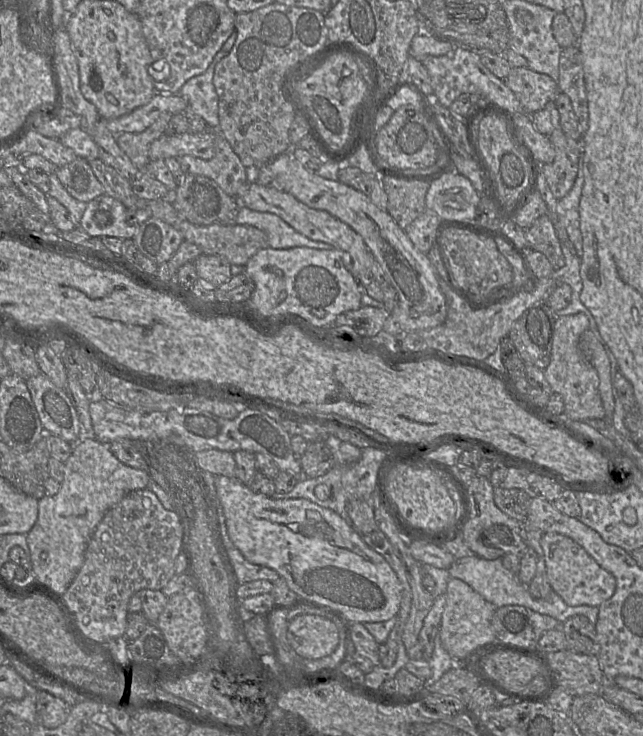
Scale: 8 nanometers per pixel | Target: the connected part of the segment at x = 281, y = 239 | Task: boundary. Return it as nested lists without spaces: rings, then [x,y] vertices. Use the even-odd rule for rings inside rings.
[[[241,204],[236,224],[253,226],[263,231],[267,235],[268,247],[272,249],[309,247],[331,250],[334,248],[328,243],[309,239],[275,214],[254,211]]]

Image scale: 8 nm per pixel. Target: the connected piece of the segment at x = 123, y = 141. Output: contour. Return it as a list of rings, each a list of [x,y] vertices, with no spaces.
[[[164,112],[143,132],[123,133],[117,136],[117,144],[139,170],[144,170],[150,161],[148,156],[150,145],[165,134],[172,116],[173,114]]]

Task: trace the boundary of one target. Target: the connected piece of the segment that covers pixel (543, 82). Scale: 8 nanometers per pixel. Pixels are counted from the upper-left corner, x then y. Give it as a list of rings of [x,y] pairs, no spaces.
[[[512,67],[504,82],[518,98],[522,111],[526,114],[534,114],[543,109],[562,93],[558,83],[550,76],[535,72],[529,67]]]

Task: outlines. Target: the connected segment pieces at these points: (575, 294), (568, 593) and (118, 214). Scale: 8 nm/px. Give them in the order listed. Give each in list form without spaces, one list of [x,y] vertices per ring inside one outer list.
[[[581,153],[581,157],[579,158],[579,163],[578,163],[577,176],[576,176],[576,179],[575,179],[575,182],[574,182],[572,188],[563,198],[558,200],[555,213],[547,214],[555,227],[557,236],[558,236],[560,244],[561,244],[561,249],[562,249],[562,252],[563,252],[563,255],[565,258],[564,267],[558,271],[555,271],[555,272],[557,272],[556,285],[559,285],[562,283],[567,283],[572,288],[572,298],[571,298],[570,304],[566,308],[564,308],[560,311],[556,311],[555,313],[556,313],[557,317],[568,316],[568,315],[578,314],[578,313],[583,313],[587,317],[589,324],[590,324],[589,329],[595,334],[596,338],[603,346],[603,348],[610,360],[610,367],[611,367],[611,374],[612,374],[612,386],[613,386],[613,380],[614,380],[615,374],[618,371],[617,359],[616,359],[615,355],[613,354],[613,352],[611,351],[608,344],[602,338],[593,315],[582,304],[582,302],[580,300],[580,294],[581,294],[581,291],[583,288],[583,282],[582,282],[582,279],[580,276],[581,261],[582,261],[582,257],[583,257],[583,236],[582,236],[582,233],[580,230],[579,204],[580,204],[580,199],[581,199],[581,195],[582,195],[583,185],[584,185],[584,159],[583,159],[582,153]]]
[[[544,533],[541,537],[546,573],[552,589],[568,606],[599,607],[616,589],[615,577],[602,568],[587,551],[571,538],[558,533]]]
[[[104,193],[88,202],[79,226],[93,237],[133,239],[140,226],[126,222],[126,211],[119,200]]]

